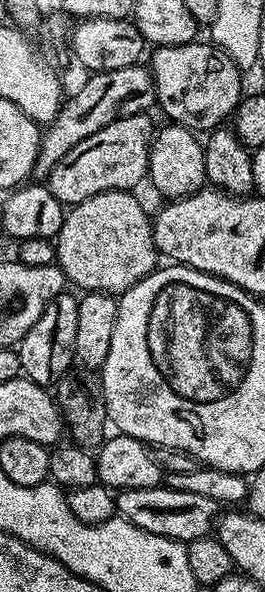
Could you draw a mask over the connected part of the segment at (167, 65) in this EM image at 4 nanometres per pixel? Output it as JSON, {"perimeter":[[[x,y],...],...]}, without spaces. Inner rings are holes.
{"perimeter":[[[196,40],[180,46],[157,46],[150,51],[150,54],[149,69],[155,85],[155,100],[158,109],[163,109],[163,114],[167,117],[164,119],[170,120],[177,126],[186,126],[192,132],[200,132],[199,130],[210,132],[220,127],[226,121],[225,118],[230,119],[234,115],[240,98],[245,94],[244,75],[237,68],[237,64],[229,60],[225,51],[210,41]]]}

